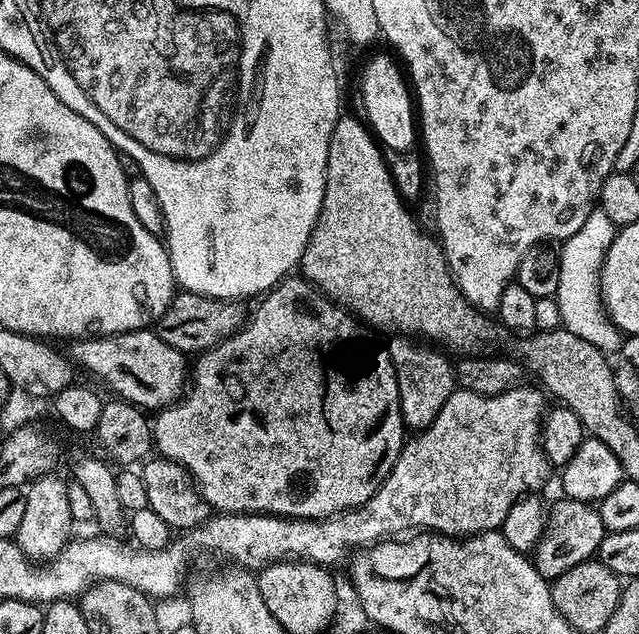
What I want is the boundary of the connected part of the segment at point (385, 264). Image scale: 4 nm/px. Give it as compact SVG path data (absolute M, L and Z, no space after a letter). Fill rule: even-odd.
M342 115L335 123L327 155L323 203L319 219L311 231L309 246L301 256L300 276L317 292L324 293L374 330L377 328L385 333L397 332L395 334L405 339L425 336L427 340L434 341L429 343L450 354L480 354L484 350L481 348L493 337L492 323L485 318L488 316L482 310L476 309L461 294L453 282L449 264L445 261L445 252L432 236L429 238L427 234L421 233L420 223L409 214L405 206L408 204L395 187L386 158L381 158L382 146L372 132L358 121ZM356 201L361 202L362 208L355 209Z

